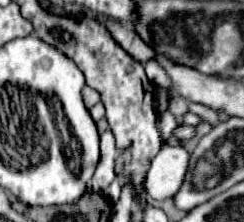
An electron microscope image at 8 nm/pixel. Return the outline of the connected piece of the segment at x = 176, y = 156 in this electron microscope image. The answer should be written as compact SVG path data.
M163 144L147 172L145 180L147 194L153 200L173 198L181 188L183 176L187 172L187 162L189 162L189 152L181 144L179 146Z

